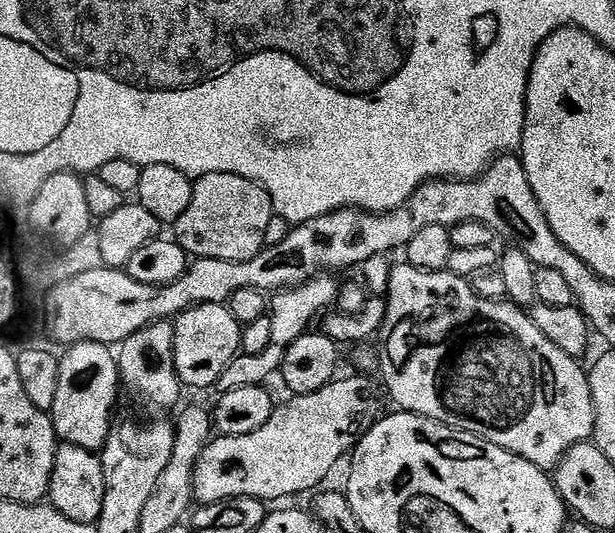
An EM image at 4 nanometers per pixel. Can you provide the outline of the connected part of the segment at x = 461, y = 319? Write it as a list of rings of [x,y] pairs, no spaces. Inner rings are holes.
[[[406,263],[396,264],[389,275],[389,283],[385,294],[387,302],[387,314],[383,320],[381,330],[381,342],[383,350],[377,353],[377,369],[383,372],[382,384],[388,398],[396,401],[398,408],[405,413],[416,413],[418,417],[428,417],[442,425],[448,425],[450,429],[460,429],[466,433],[477,435],[489,443],[497,443],[497,447],[507,449],[513,455],[533,463],[544,471],[554,470],[559,460],[573,447],[582,441],[592,440],[594,431],[594,403],[590,393],[590,379],[588,370],[579,366],[576,358],[565,355],[561,347],[556,347],[537,331],[533,319],[520,306],[511,304],[504,299],[502,301],[489,301],[475,294],[474,284],[466,277],[458,277],[446,271],[442,273],[430,273],[424,269],[418,269]]]

